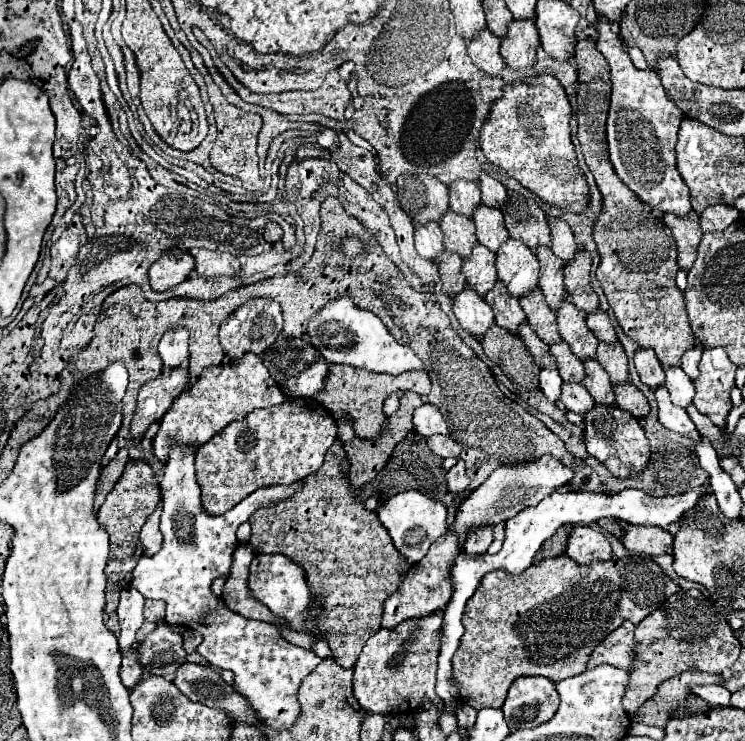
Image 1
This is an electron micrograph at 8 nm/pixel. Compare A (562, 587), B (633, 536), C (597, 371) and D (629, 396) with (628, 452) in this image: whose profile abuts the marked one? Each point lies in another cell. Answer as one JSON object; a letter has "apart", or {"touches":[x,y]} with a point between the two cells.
{"A":"apart","B":"apart","C":{"touches":[604,403]},"D":{"touches":[628,411]}}

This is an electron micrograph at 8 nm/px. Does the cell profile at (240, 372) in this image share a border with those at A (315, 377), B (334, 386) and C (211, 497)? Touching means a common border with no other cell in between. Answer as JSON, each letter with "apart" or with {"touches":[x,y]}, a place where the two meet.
{"A":{"touches":[283,392]},"B":"apart","C":{"touches":[240,419]}}

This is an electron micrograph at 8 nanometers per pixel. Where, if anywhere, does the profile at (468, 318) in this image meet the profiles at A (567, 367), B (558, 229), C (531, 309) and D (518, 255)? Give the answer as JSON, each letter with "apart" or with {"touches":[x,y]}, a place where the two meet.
{"A":"apart","B":"apart","C":"apart","D":"apart"}

